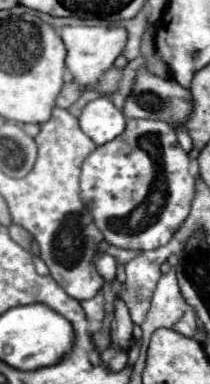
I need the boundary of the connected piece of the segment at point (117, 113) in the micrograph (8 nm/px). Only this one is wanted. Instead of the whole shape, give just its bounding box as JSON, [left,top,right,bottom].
[80,97,126,145]

